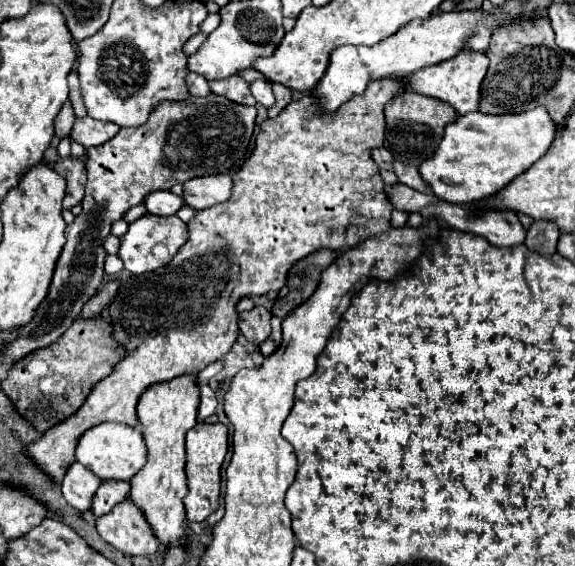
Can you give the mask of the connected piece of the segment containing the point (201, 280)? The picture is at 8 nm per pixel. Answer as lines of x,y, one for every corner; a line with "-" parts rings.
379,80
379,84
371,82
371,88
367,88
367,92
363,96
355,96
355,100
351,100
351,104
343,104
343,108
339,108
339,112
333,112
331,116
311,116
311,96
303,96
299,100
293,100
277,118
271,118
271,120
265,120
261,124
261,132
257,134
257,140
255,140
255,150
253,154
247,158
247,162
241,166
241,170
233,176
233,194
227,202
219,204
219,206
211,206
207,210
201,210
197,212
187,228
189,228
189,240
187,244
175,254
175,258
155,270
155,272
149,272
149,274
141,274
141,276
129,276
125,282
121,282
119,286
119,292
117,296
113,298
113,302
109,304
109,322
113,326
113,338
115,342
121,344
125,356
115,364
113,372
103,378
99,384
93,386
91,394
87,396
85,404
79,408
79,412
75,412
73,416
69,416
67,420
63,420
63,424
57,424
55,428
47,430
43,434
41,440
37,440
35,444
29,444
27,446
27,454
45,470
49,472
57,482
63,480
63,472
69,468
69,464
75,460
75,444
79,440
79,436
91,428
91,426
97,426
101,422
123,422
127,426
137,426
139,420
137,420
137,414
135,414
135,406
137,406
137,400
139,396
143,394
145,388
149,388
151,384
155,382
165,382
165,380
171,380
171,378
177,378
177,376
183,376
183,374
195,374
195,372
201,372
205,366
209,366
211,362
215,360
221,360
229,348
233,346
233,342
237,340
239,336
239,314
237,314
237,304
241,298
247,298
247,296
263,296
271,290
281,290
285,286
285,280
287,280
287,272
289,268
301,258
301,256
309,256
311,252
315,250
321,250
321,248
333,248
333,250
347,250
347,248
353,248
357,244
361,244
363,240
367,240
369,236
379,236
383,232
389,230
389,220
391,220
391,204
383,192
383,180
379,176
379,168
377,164
371,160
371,148
377,148
383,144
383,132
385,132
385,116
383,116
383,108
385,104
397,96
401,90
399,90
399,82
397,80

